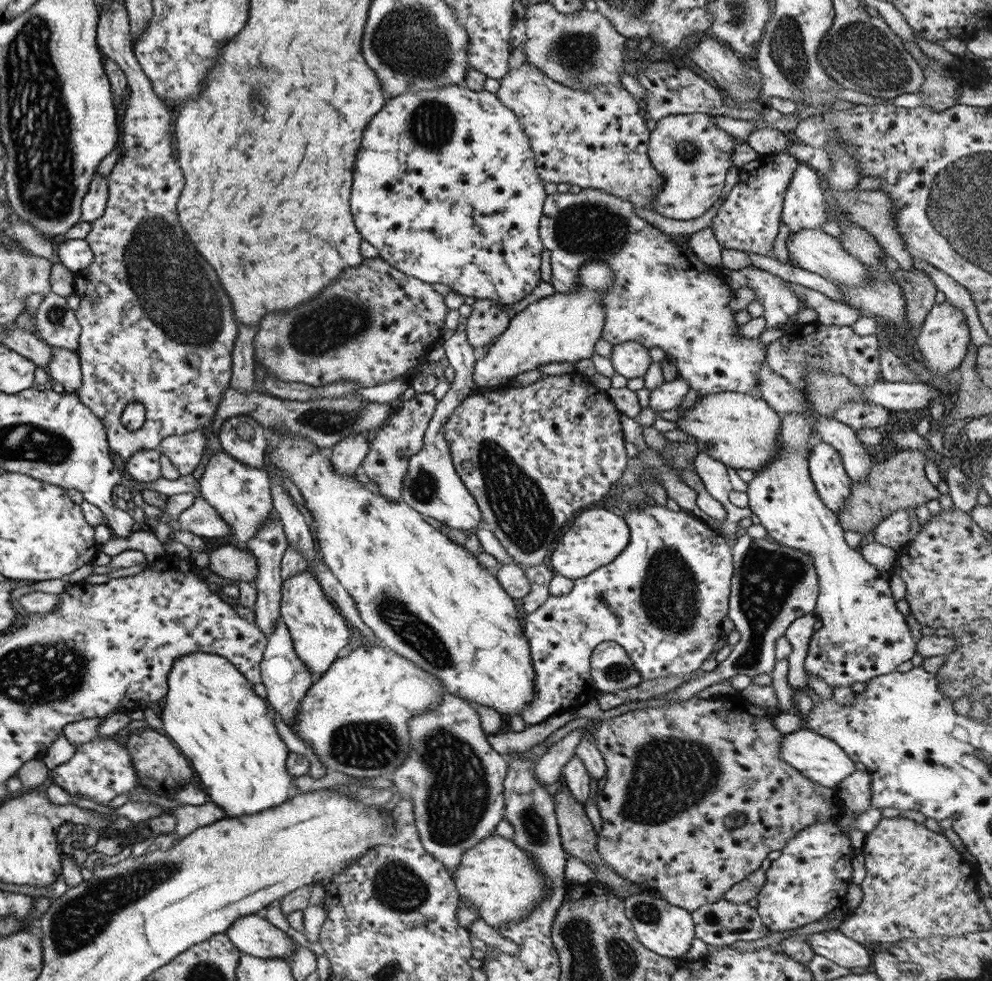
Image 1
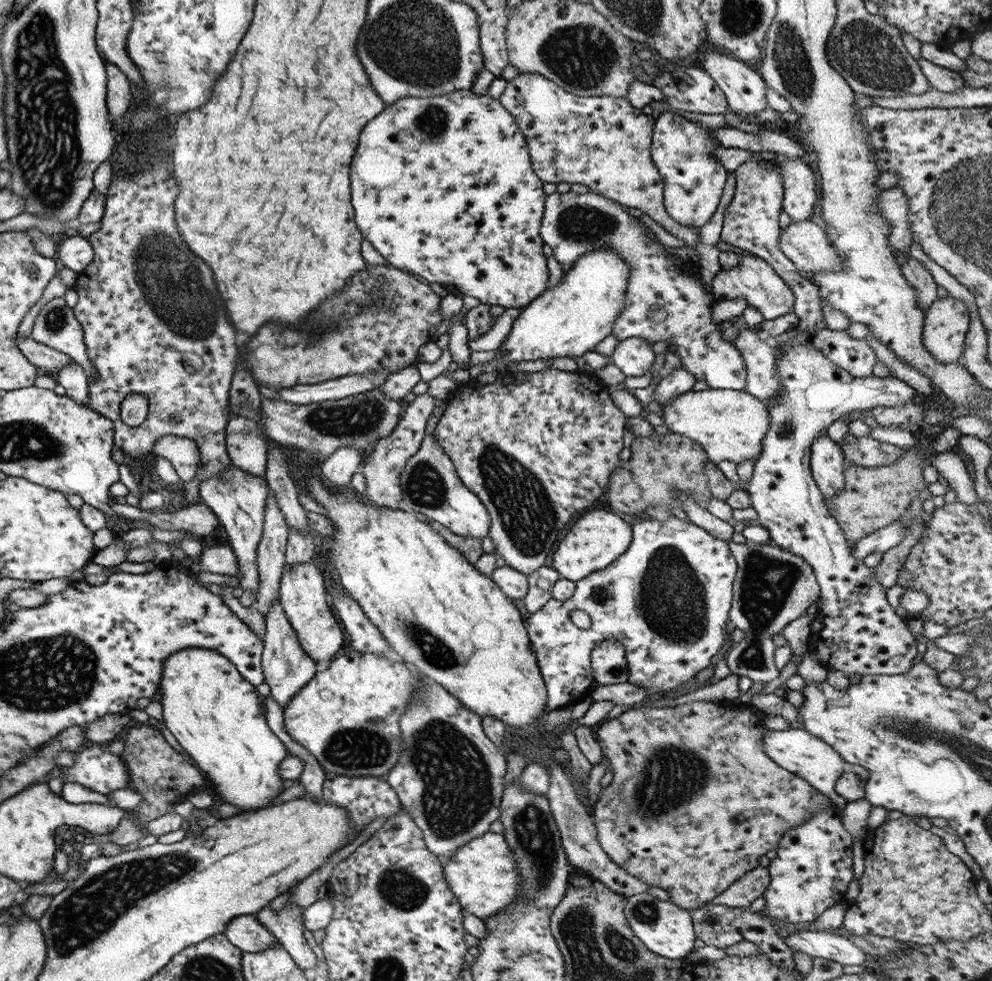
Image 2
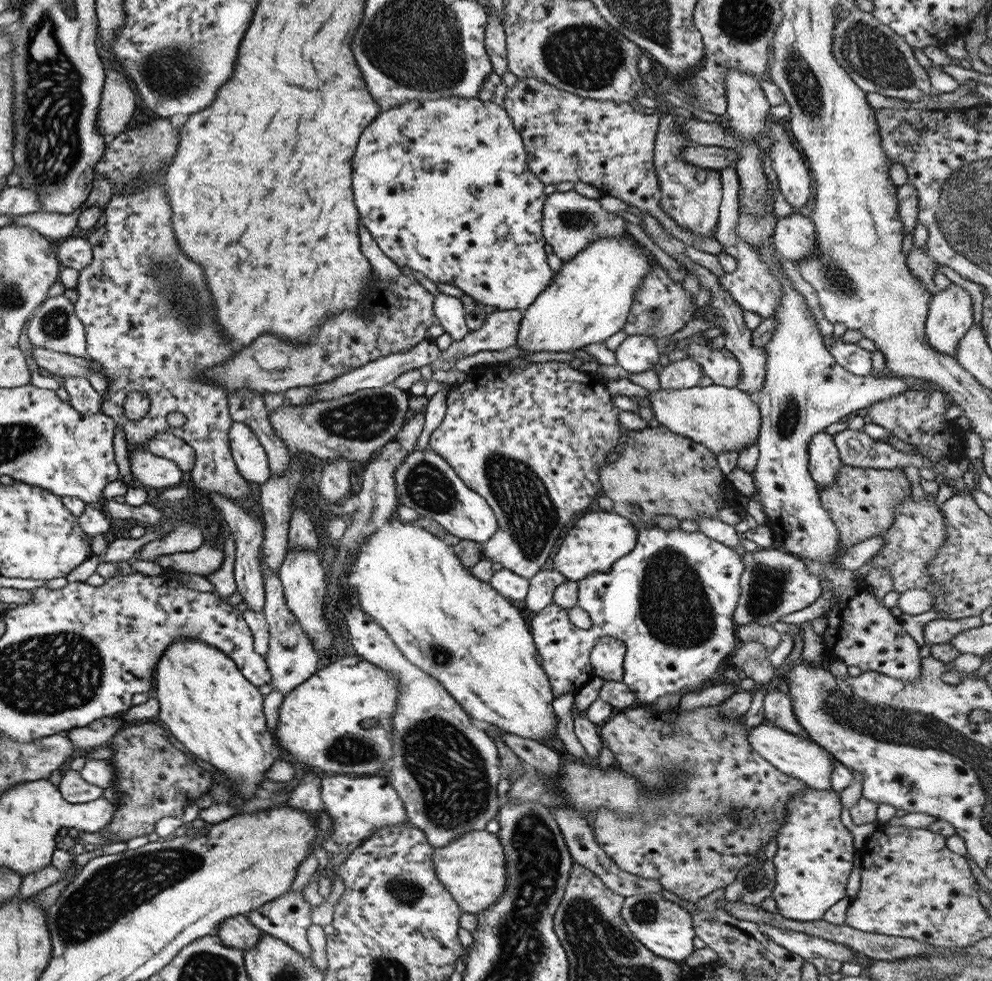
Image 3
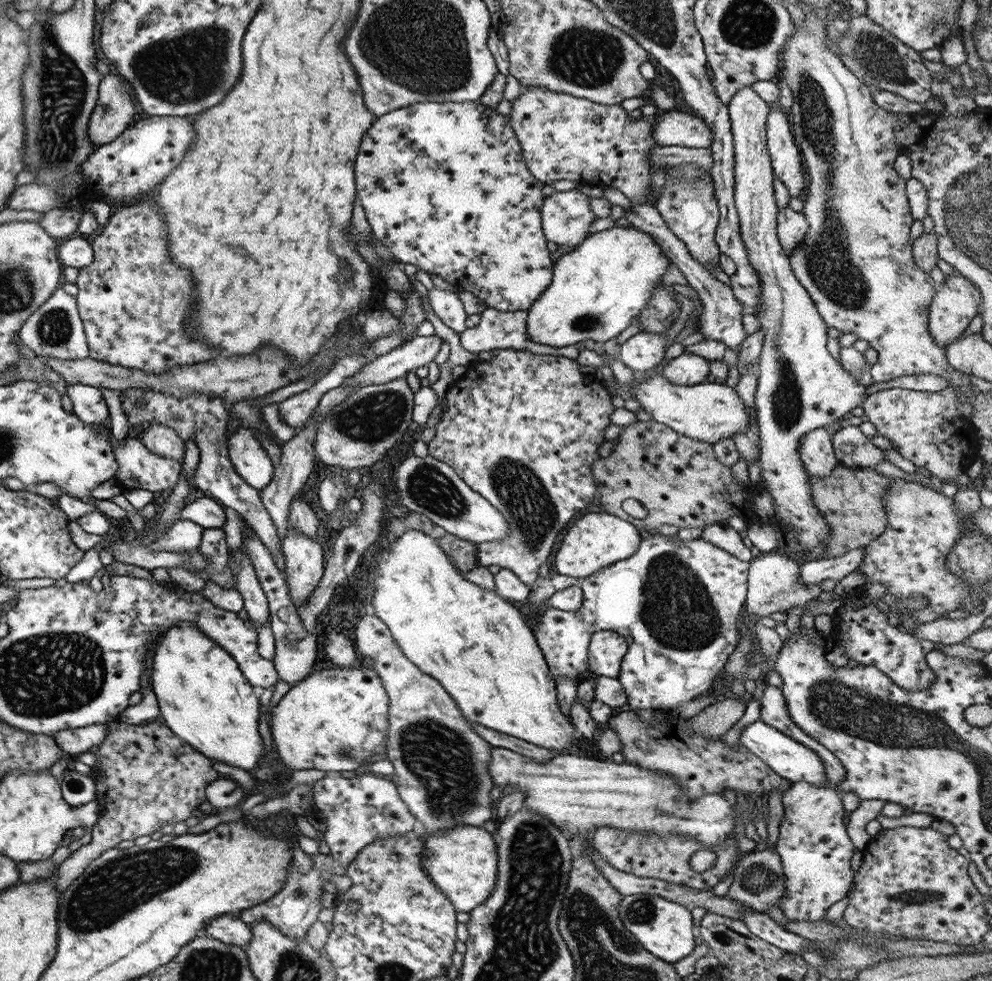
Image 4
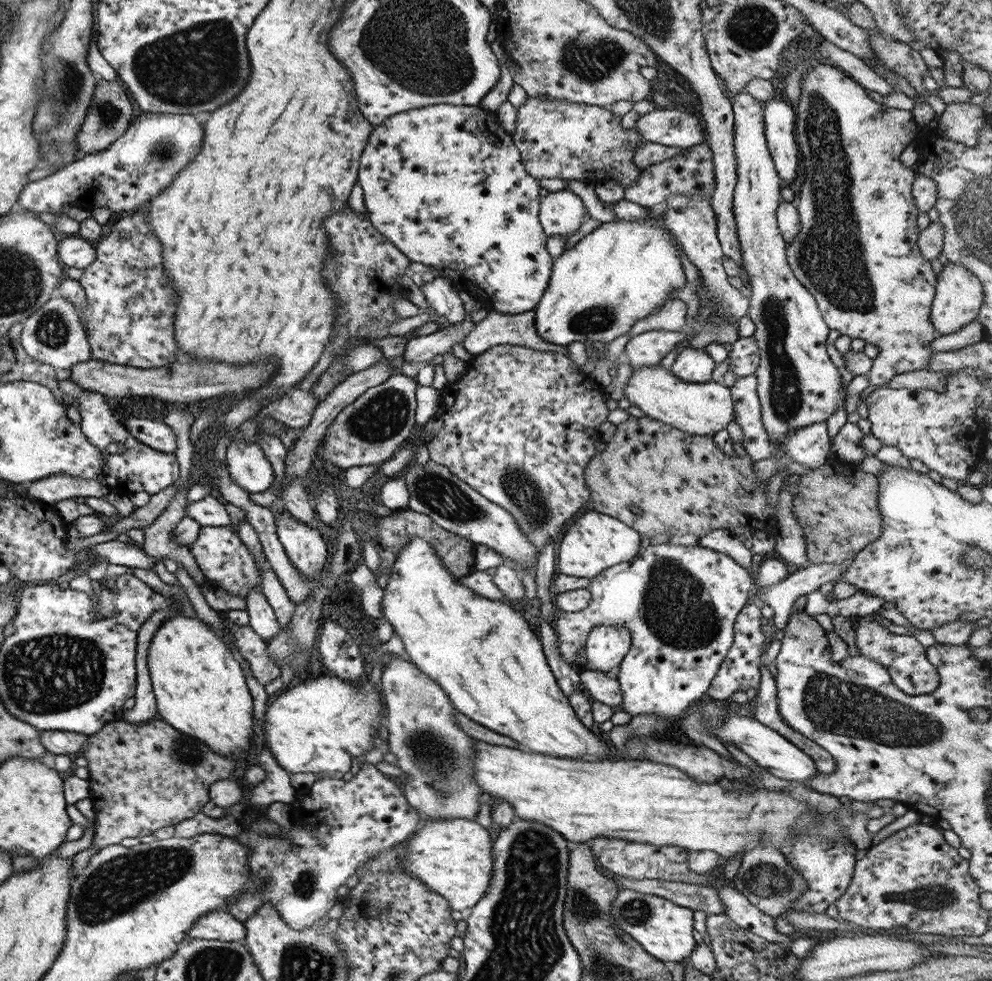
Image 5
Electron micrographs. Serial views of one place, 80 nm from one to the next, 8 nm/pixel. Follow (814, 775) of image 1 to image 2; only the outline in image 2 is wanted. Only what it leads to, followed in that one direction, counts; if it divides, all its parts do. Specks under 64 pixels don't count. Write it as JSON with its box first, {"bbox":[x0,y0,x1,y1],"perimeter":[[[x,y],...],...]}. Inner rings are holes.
{"bbox":[761,728,849,817],"perimeter":[[[787,728],[785,730],[769,730],[762,736],[761,741],[763,752],[777,766],[784,768],[787,772],[803,779],[821,794],[828,796],[830,802],[835,806],[834,810],[839,817],[843,815],[846,800],[834,792],[834,784],[838,776],[849,770],[849,765],[845,762],[826,742],[819,740],[816,736],[809,734],[806,730],[797,728]]]}

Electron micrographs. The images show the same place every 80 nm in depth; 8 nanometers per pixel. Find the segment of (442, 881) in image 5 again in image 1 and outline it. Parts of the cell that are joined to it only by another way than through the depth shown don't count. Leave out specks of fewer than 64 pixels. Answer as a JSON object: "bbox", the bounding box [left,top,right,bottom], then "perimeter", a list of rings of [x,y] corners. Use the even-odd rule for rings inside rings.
{"bbox":[452,835,549,930],"perimeter":[[[495,835],[482,838],[461,853],[452,880],[458,899],[467,899],[481,920],[495,930],[507,922],[525,920],[526,914],[549,896],[545,877],[539,873],[533,859],[510,840]]]}

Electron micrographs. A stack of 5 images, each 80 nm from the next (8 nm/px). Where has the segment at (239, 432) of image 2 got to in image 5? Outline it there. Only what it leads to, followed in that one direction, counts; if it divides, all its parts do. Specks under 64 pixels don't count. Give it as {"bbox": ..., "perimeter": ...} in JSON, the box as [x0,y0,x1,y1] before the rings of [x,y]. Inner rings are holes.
{"bbox":[225,441,273,492],"perimeter":[[[230,441],[225,462],[230,479],[248,492],[262,492],[273,484],[273,469],[257,443]]]}

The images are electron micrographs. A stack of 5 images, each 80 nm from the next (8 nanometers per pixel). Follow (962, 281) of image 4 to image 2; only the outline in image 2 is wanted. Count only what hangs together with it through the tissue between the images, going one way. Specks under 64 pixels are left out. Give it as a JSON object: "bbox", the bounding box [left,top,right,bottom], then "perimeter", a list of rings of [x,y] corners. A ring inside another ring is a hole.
{"bbox":[923,295,970,363],"perimeter":[[[946,295],[936,298],[924,310],[923,346],[940,363],[957,362],[962,356],[963,341],[970,316],[964,301]]]}

